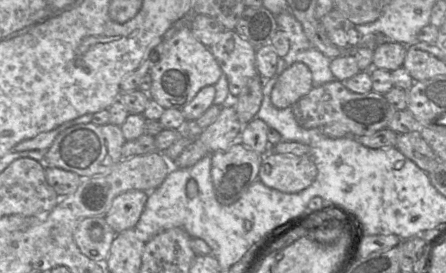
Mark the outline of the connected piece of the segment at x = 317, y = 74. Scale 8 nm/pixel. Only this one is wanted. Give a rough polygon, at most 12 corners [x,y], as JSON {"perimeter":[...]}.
{"perimeter":[[290,48],[283,57],[287,67],[304,63],[313,86],[336,80],[331,59],[315,48]]}

